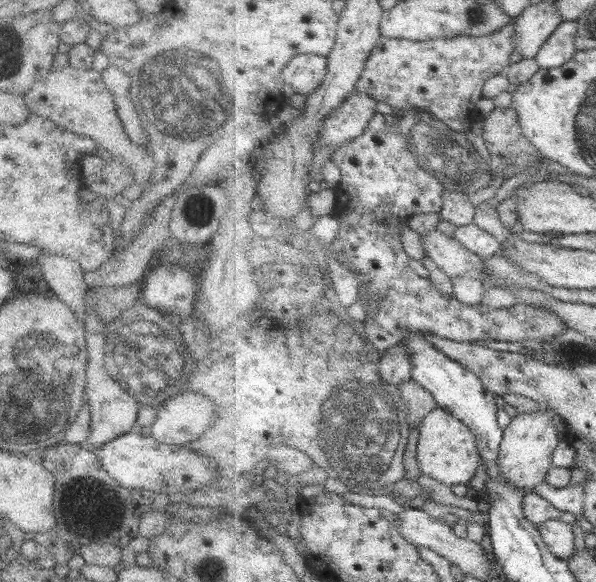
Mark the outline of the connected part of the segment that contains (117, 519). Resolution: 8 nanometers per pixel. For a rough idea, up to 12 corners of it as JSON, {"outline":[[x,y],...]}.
{"outline":[[61,442],[56,477],[58,521],[33,539],[56,565],[90,543],[121,549],[164,493],[122,487],[96,450]]}

